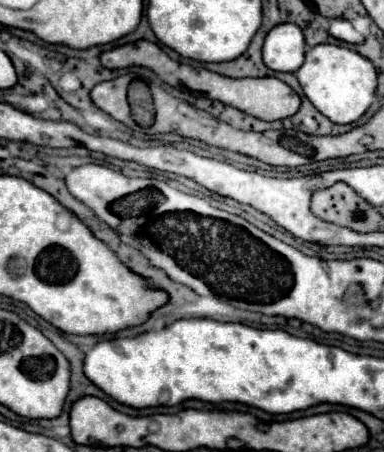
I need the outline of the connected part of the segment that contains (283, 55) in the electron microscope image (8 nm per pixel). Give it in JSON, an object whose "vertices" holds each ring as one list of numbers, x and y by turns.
{"vertices":[[293,23,273,27,263,45,263,61,273,71,297,71,305,59,303,31]]}

